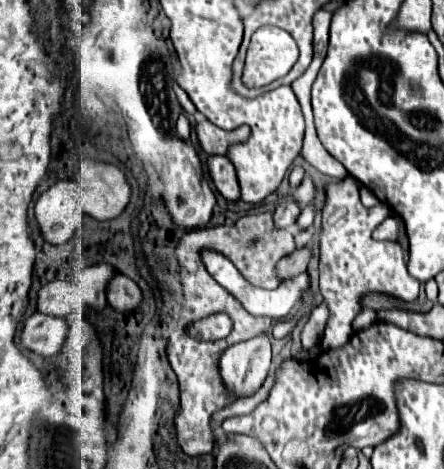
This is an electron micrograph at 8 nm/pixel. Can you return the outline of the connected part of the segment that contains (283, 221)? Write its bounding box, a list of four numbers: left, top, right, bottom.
[273,196,301,228]

